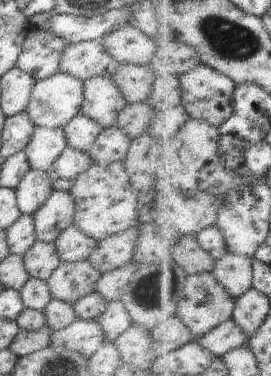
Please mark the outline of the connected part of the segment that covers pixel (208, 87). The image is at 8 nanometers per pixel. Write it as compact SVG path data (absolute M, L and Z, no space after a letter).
M202 63L193 71L182 74L181 80L184 93L182 104L193 119L208 121L211 125L220 128L233 117L238 84L235 83L234 79L231 79L231 76Z

